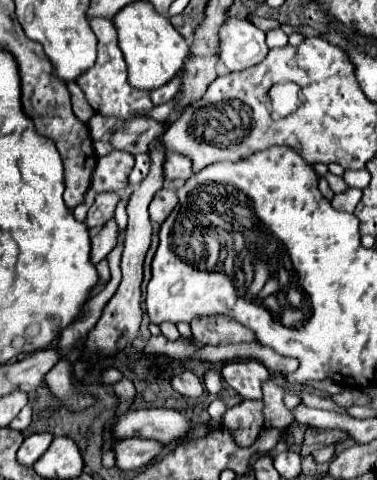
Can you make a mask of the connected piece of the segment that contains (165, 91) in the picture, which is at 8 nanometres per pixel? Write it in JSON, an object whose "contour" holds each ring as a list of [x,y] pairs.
{"contour":[[[185,70],[177,72],[177,76],[175,76],[171,82],[167,82],[167,84],[163,84],[161,88],[153,90],[153,92],[151,92],[151,100],[153,100],[153,104],[163,104],[163,102],[169,102],[169,100],[171,100],[171,98],[179,92],[181,82],[183,82],[183,74],[185,74]]]}

